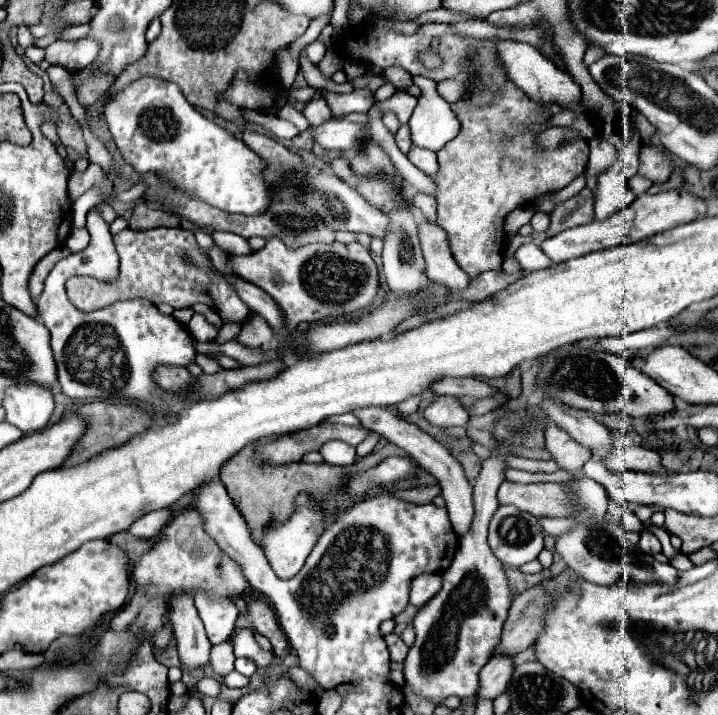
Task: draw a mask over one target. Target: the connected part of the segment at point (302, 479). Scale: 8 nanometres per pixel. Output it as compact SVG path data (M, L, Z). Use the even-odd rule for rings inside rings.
M254 444L246 446L244 450L238 452L238 456L234 456L234 460L228 460L228 464L222 466L220 470L220 480L226 486L232 500L236 502L236 506L240 508L240 512L244 514L254 540L262 536L264 526L268 526L270 522L288 520L288 516L292 514L290 508L294 506L294 498L302 492L310 492L312 496L324 498L324 510L328 514L338 514L344 508L350 508L352 500L342 490L342 484L344 484L342 478L348 476L344 468L330 466L330 464L306 464L306 462L268 468L266 464L260 466L252 460L254 448L256 448Z

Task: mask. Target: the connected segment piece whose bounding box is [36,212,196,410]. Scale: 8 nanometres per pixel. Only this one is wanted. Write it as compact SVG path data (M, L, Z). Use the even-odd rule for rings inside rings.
M96 212L88 214L88 224L86 226L88 226L88 232L90 232L88 248L82 250L82 252L66 256L64 260L60 260L52 268L52 272L46 278L44 292L40 294L40 298L36 302L38 304L38 318L42 320L42 324L52 334L52 352L54 352L54 360L56 360L58 384L60 384L62 392L66 396L70 396L72 400L86 400L86 398L104 398L104 400L108 400L110 396L116 396L116 398L146 400L148 404L152 404L154 410L162 410L164 404L160 400L160 390L158 390L156 382L152 380L152 372L154 372L154 368L158 368L158 364L188 366L196 356L196 350L192 346L192 336L188 334L184 324L174 320L174 316L160 314L160 310L152 302L146 302L146 300L114 302L108 308L94 310L94 312L82 312L68 300L64 284L70 276L94 276L94 278L100 280L100 273L119 272L119 257L116 254L114 242L112 242L110 226Z

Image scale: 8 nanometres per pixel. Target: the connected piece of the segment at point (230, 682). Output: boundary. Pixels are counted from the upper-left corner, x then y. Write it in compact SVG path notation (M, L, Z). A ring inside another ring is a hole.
M234 670L224 677L224 683L230 688L241 688L248 685L249 678Z

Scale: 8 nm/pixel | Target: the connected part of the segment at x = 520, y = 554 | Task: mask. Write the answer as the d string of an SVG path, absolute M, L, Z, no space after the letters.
M500 506L490 520L488 544L504 566L518 568L534 560L544 548L542 526L528 512L514 506Z

